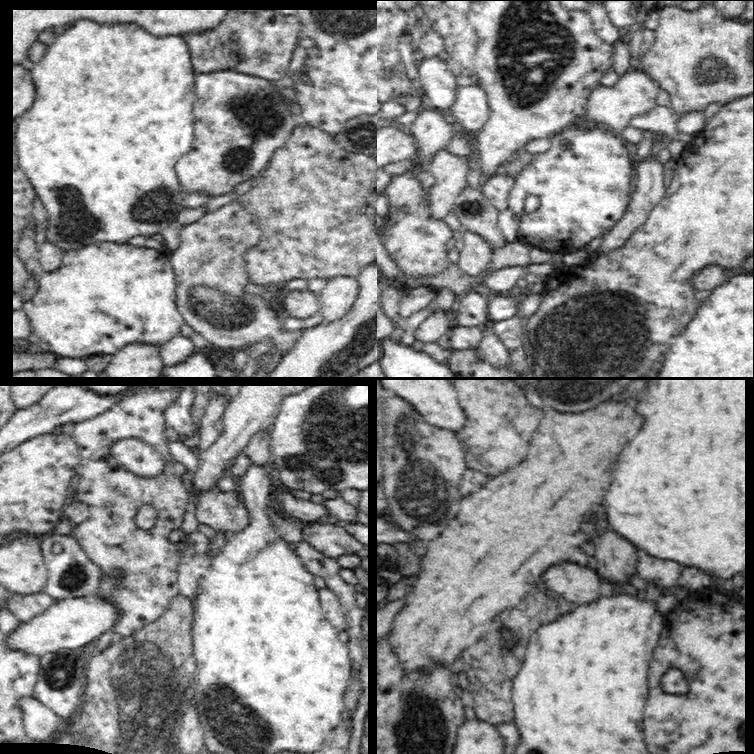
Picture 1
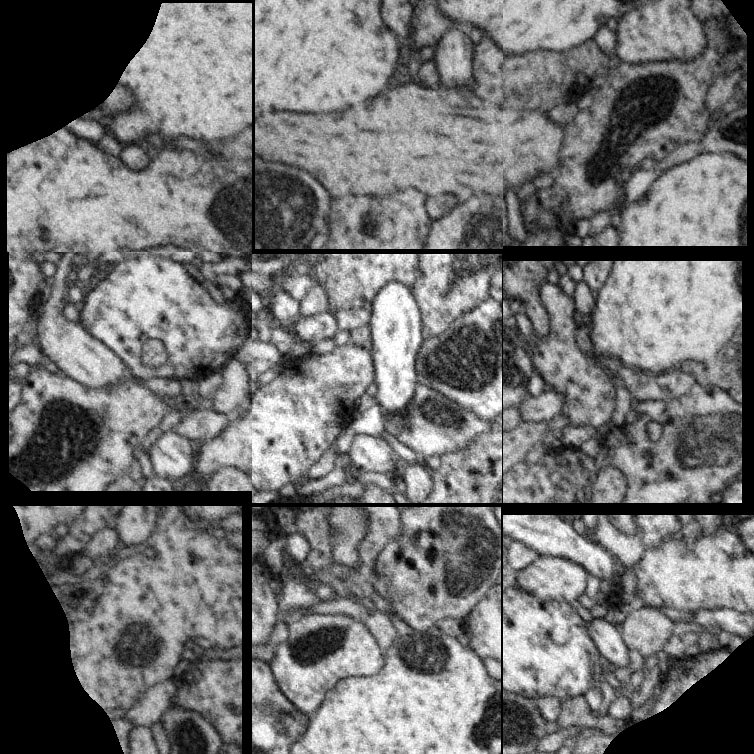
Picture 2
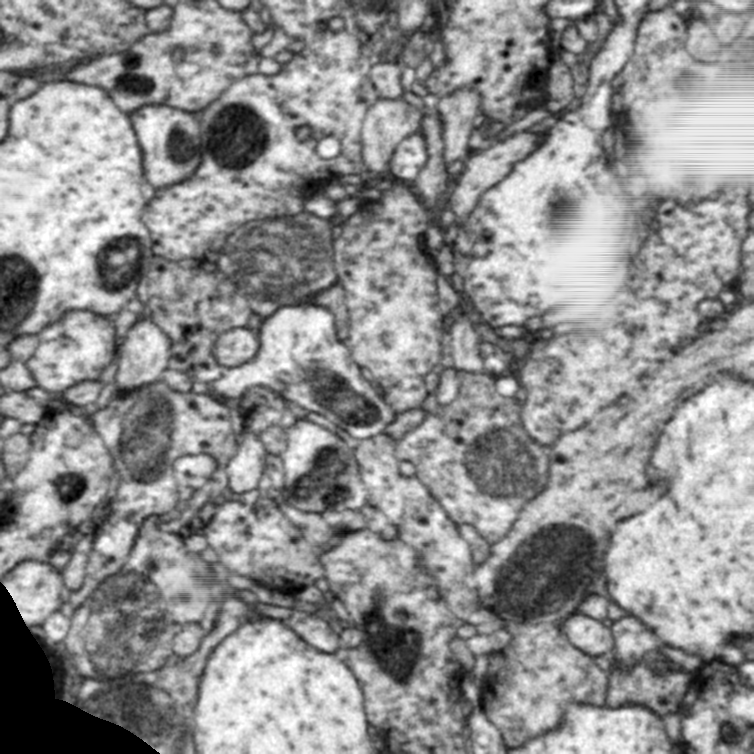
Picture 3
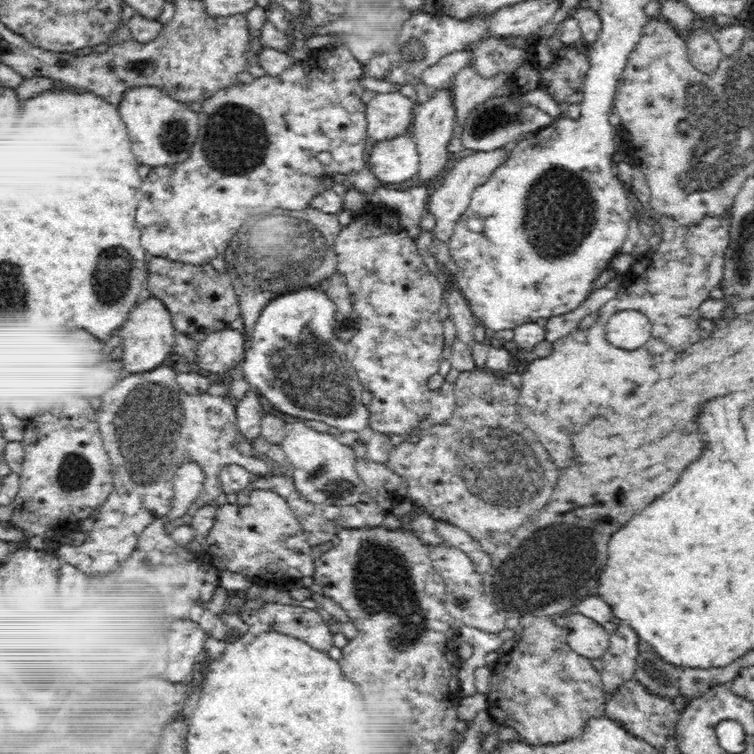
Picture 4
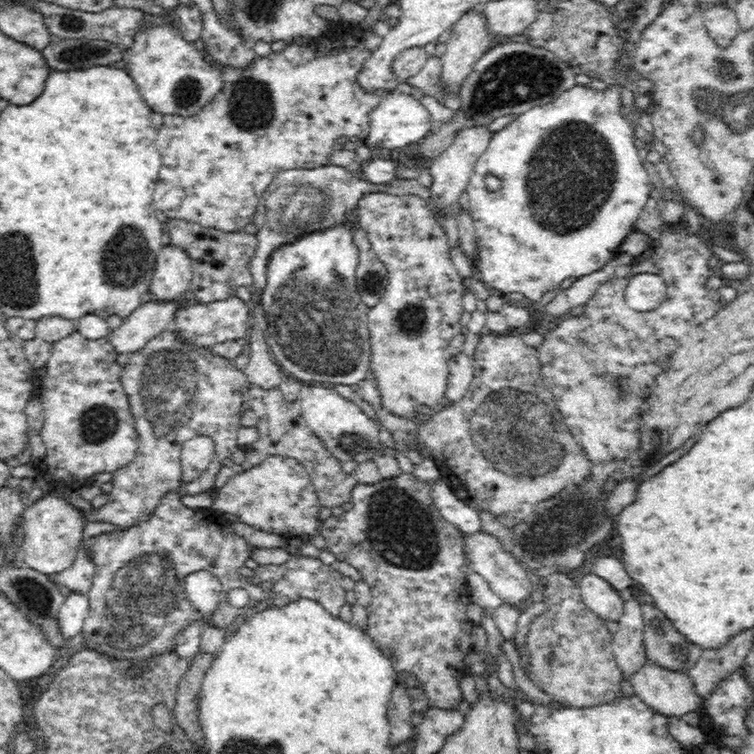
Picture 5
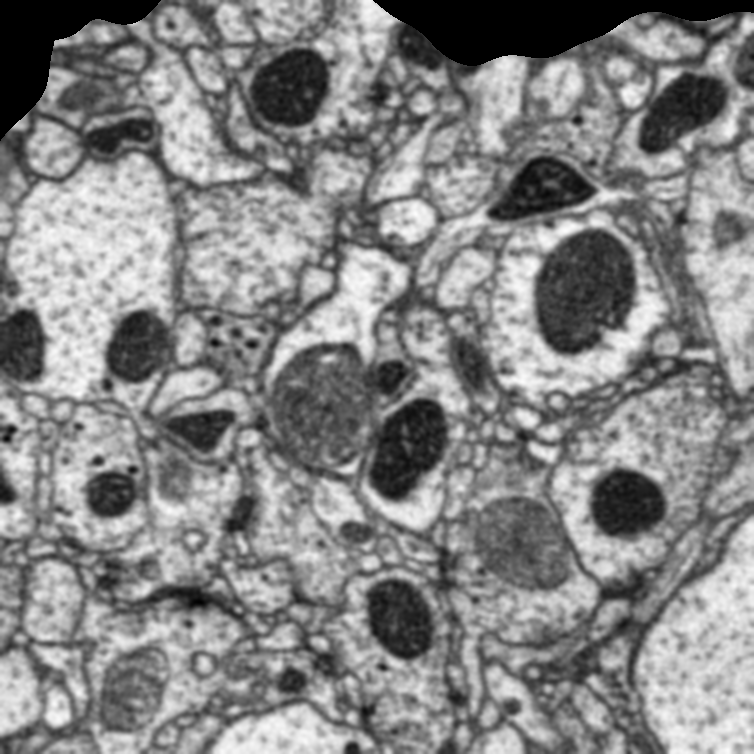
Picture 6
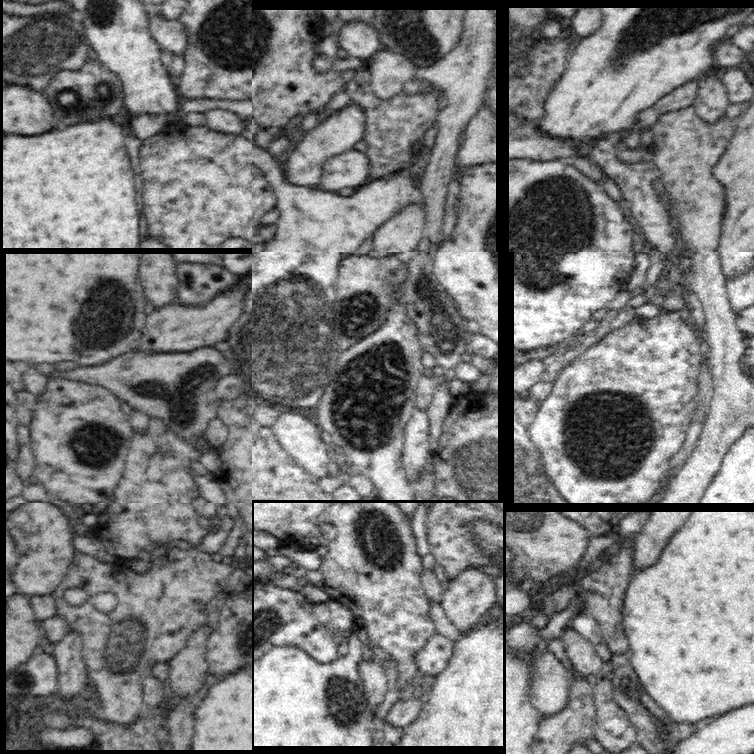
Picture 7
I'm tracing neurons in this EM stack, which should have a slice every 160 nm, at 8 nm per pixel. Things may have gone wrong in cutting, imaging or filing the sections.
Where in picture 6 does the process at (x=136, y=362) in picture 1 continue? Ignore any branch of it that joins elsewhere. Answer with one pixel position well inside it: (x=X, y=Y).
(x=191, y=337)

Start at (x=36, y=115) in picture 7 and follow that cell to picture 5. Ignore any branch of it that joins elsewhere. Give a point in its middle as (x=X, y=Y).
(x=26, y=85)

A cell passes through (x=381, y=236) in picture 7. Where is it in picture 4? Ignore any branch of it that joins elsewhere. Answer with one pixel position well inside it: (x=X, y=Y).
(x=448, y=204)

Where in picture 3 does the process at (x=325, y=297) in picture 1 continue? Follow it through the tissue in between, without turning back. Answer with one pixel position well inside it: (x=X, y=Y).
(x=334, y=299)

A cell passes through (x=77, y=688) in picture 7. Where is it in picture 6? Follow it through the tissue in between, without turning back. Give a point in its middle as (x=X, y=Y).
(x=69, y=661)

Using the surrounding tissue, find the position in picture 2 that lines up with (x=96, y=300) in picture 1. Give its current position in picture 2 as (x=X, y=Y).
(x=542, y=651)

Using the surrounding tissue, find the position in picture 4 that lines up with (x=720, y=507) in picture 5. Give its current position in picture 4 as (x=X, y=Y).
(x=701, y=546)

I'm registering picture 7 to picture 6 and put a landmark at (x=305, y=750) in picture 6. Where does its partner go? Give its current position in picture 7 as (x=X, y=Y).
(x=296, y=687)

